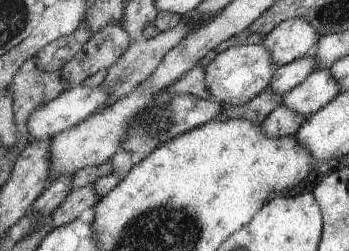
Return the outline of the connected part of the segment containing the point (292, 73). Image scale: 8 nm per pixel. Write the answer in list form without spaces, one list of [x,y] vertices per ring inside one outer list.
[[[313,57],[300,58],[289,64],[278,67],[274,72],[273,79],[267,87],[272,94],[281,96],[289,89],[292,89],[297,83],[300,83],[303,79],[308,77],[308,74],[315,71],[315,65]]]

